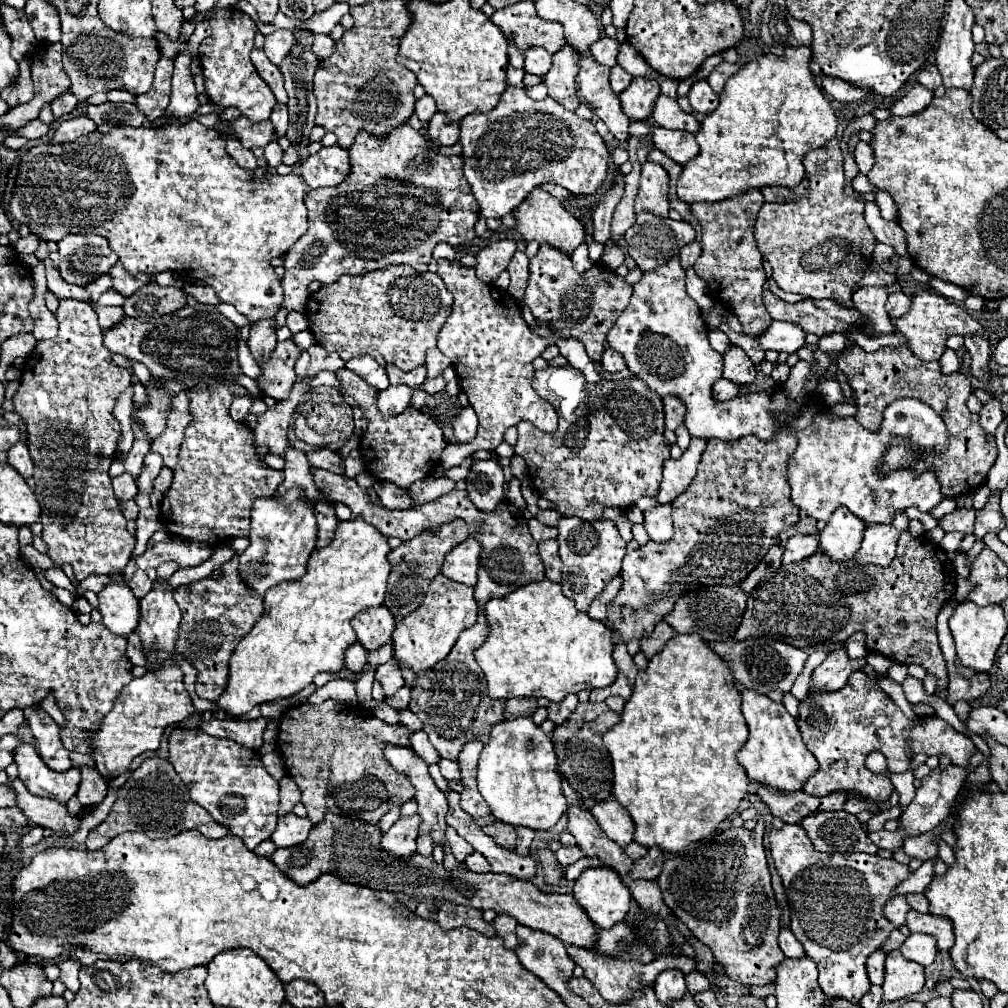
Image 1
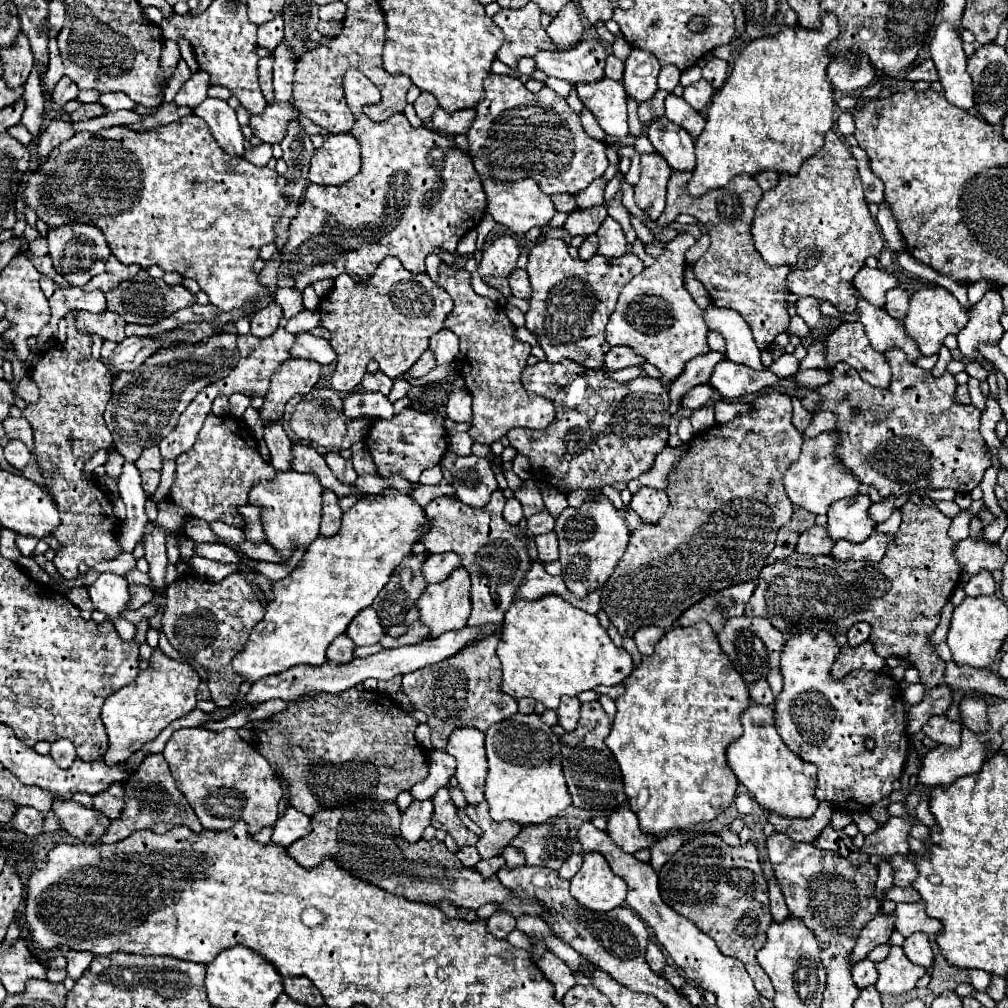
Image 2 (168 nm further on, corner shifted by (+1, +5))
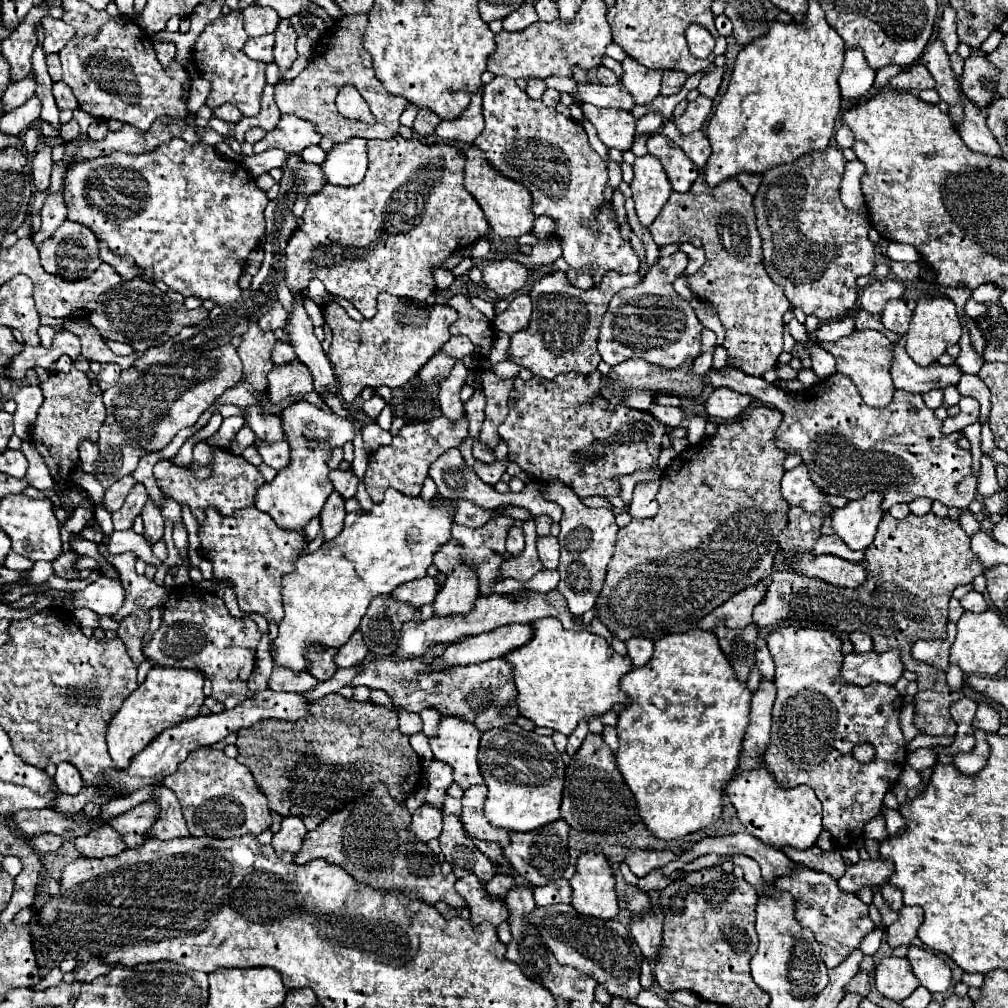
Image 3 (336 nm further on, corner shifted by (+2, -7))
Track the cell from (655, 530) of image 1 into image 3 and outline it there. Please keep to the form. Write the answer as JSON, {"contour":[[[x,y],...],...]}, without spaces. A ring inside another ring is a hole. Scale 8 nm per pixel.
{"contour":[[[660,477],[646,481],[646,483],[638,483],[634,495],[632,495],[632,503],[628,507],[628,513],[636,519],[648,519],[652,515],[656,515],[658,511],[658,501],[656,501],[656,493],[660,489]]]}

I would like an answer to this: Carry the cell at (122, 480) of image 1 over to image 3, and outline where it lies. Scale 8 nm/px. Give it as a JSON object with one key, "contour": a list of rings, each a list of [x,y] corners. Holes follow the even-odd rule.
{"contour":[[[82,441],[80,447],[78,447],[78,451],[80,451],[80,467],[82,467],[86,473],[90,473],[92,467],[94,467],[94,461],[96,461],[96,457],[98,457],[98,447],[96,447],[96,443],[94,443],[94,441]]]}

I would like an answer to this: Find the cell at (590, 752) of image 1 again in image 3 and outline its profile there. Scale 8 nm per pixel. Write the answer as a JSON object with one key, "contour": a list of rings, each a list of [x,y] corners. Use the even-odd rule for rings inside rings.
{"contour":[[[590,733],[580,751],[572,757],[572,765],[566,767],[566,787],[560,813],[572,829],[588,833],[618,833],[640,821],[636,799],[618,771],[616,757],[604,743],[602,735]]]}

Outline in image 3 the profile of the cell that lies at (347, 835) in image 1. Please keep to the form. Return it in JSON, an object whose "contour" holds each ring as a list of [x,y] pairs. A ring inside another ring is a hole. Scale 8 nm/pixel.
{"contour":[[[376,783],[376,787],[372,785],[364,797],[348,803],[348,807],[332,813],[314,831],[308,831],[302,851],[296,855],[296,863],[306,865],[314,859],[326,859],[330,865],[340,865],[356,881],[362,881],[372,889],[414,891],[428,905],[446,901],[456,909],[466,907],[464,899],[460,899],[454,889],[456,877],[452,873],[442,875],[438,857],[430,855],[424,841],[418,841],[408,833],[410,819],[406,807],[388,795],[384,783]]]}

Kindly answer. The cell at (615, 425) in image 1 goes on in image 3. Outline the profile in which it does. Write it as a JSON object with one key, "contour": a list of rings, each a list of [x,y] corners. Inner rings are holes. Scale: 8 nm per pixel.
{"contour":[[[592,371],[588,375],[564,373],[552,381],[540,377],[520,381],[518,377],[514,377],[514,387],[508,401],[510,413],[506,421],[498,427],[500,437],[508,445],[510,461],[518,463],[522,471],[526,471],[538,483],[546,483],[548,479],[558,479],[566,483],[580,499],[590,495],[620,495],[620,489],[614,481],[616,477],[634,471],[656,469],[658,453],[662,449],[662,437],[666,435],[666,427],[662,423],[656,423],[656,419],[652,419],[646,411],[604,403],[604,399],[596,395],[600,377],[600,371]]]}

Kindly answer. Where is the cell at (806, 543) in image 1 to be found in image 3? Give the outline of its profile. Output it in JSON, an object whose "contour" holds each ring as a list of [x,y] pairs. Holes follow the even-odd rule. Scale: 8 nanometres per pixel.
{"contour":[[[822,535],[814,547],[814,555],[836,555],[846,561],[862,561],[864,551],[850,551],[848,545],[840,537]]]}

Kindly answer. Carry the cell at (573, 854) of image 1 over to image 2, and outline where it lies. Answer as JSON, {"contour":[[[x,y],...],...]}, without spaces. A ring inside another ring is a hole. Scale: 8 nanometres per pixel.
{"contour":[[[573,853],[573,855],[563,863],[563,867],[559,869],[559,877],[561,877],[561,879],[571,879],[571,877],[581,869],[581,859],[583,859],[583,855]]]}

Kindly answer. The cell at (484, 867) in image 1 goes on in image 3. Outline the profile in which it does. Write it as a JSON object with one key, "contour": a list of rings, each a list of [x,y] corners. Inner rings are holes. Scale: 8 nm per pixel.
{"contour":[[[496,873],[496,875],[492,877],[492,881],[486,883],[488,895],[500,897],[500,899],[504,899],[506,893],[508,893],[512,887],[514,887],[514,877],[512,877],[512,875],[500,875],[500,873]]]}

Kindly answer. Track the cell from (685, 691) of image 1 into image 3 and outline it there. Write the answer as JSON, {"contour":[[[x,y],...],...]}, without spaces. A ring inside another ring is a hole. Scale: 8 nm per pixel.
{"contour":[[[692,629],[658,639],[654,643],[652,659],[626,673],[620,679],[620,689],[630,697],[630,705],[618,715],[616,731],[620,749],[616,759],[620,773],[636,795],[640,817],[648,829],[656,837],[670,841],[716,823],[722,813],[724,785],[732,779],[738,767],[752,693],[746,683],[738,681],[734,667],[722,655],[714,631]]]}

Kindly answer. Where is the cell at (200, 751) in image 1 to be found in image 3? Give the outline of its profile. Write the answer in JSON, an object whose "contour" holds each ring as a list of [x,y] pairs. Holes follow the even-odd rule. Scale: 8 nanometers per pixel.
{"contour":[[[198,747],[188,753],[176,773],[164,777],[162,783],[178,797],[192,837],[260,835],[272,823],[268,799],[264,799],[262,791],[256,787],[248,767],[212,747]]]}

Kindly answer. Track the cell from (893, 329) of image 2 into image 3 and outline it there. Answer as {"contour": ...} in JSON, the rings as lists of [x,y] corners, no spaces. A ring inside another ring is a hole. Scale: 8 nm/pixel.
{"contour":[[[892,345],[894,363],[892,363],[892,379],[896,389],[904,389],[910,393],[924,393],[930,389],[946,389],[950,385],[958,385],[962,377],[962,369],[958,365],[940,365],[932,363],[928,367],[916,365],[904,347]]]}

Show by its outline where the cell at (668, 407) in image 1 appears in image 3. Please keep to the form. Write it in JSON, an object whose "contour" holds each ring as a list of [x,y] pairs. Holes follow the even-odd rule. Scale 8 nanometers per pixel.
{"contour":[[[732,367],[720,373],[710,371],[708,381],[716,389],[728,387],[754,397],[762,405],[776,407],[784,415],[782,429],[776,431],[776,447],[800,455],[810,479],[824,493],[860,499],[868,491],[882,493],[884,487],[884,511],[894,503],[912,503],[918,497],[966,509],[976,497],[978,479],[970,469],[970,451],[956,445],[960,435],[942,435],[942,421],[924,405],[922,395],[896,391],[890,405],[868,407],[854,383],[842,373],[822,379],[802,393],[782,391],[766,379],[744,375]]]}

